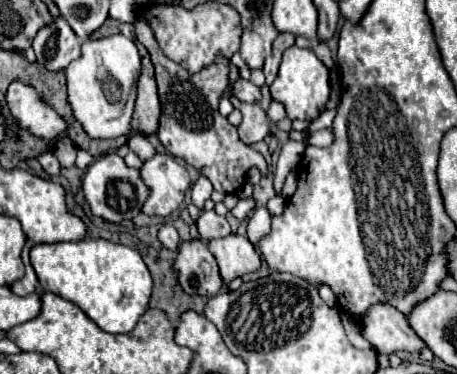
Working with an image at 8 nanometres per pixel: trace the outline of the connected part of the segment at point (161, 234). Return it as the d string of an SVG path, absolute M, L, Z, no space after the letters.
M164 224L160 230L158 230L158 240L164 248L168 250L176 250L178 244L180 244L180 238L178 238L178 232L172 224Z

